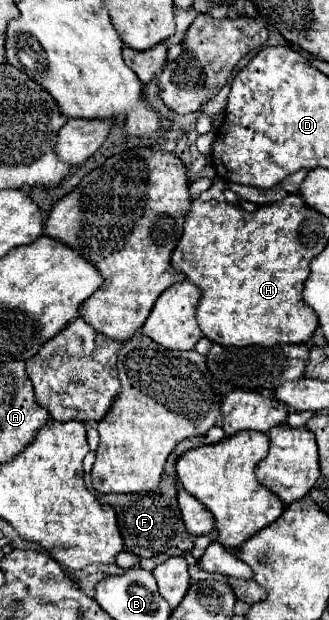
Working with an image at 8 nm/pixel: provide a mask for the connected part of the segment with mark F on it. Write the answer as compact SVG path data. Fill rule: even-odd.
M164 472L160 486L156 490L144 494L106 494L100 496L100 500L116 510L116 520L126 550L134 552L140 558L154 558L158 554L168 552L170 548L180 548L184 552L190 552L194 548L196 536L192 536L184 526L176 494L178 494L176 478Z

